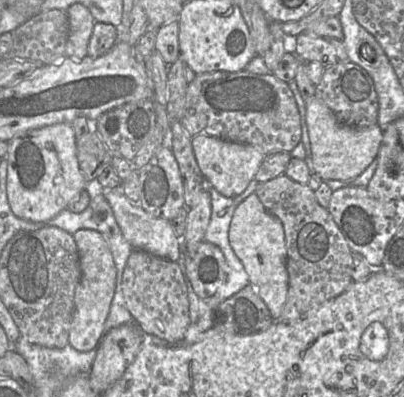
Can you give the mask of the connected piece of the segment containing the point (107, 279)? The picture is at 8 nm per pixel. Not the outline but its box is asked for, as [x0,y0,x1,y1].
[68,229,116,352]

